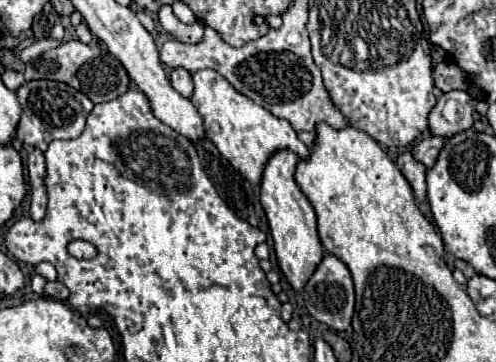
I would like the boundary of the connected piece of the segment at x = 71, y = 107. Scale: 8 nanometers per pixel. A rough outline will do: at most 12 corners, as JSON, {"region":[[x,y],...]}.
{"region":[[28,81],[18,139],[46,151],[82,135],[94,103],[56,81]]}

